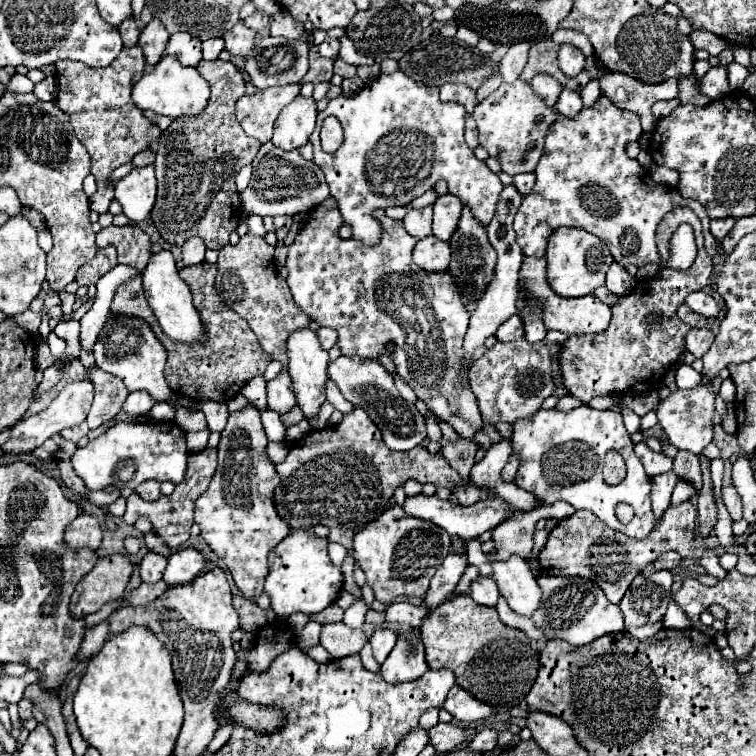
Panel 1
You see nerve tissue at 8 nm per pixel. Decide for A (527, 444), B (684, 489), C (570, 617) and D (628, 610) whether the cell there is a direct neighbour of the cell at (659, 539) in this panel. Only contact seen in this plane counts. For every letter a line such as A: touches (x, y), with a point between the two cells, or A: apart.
A: touches (613, 527)
B: touches (680, 503)
C: touches (586, 579)
D: touches (628, 588)

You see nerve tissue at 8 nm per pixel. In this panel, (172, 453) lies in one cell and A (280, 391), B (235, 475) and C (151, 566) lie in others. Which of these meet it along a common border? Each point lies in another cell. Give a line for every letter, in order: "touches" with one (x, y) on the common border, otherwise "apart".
A: apart
B: apart
C: apart

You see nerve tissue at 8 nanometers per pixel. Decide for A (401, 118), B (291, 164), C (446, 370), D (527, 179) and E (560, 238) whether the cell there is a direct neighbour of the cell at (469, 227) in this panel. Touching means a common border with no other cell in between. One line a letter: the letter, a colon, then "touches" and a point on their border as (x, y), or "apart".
A: touches (474, 216)
B: apart
C: touches (451, 275)
D: apart
E: apart

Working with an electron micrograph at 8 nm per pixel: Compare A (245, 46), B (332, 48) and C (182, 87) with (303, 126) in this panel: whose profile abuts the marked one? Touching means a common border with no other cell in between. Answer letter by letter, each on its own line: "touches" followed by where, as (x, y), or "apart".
A: apart
B: apart
C: apart

